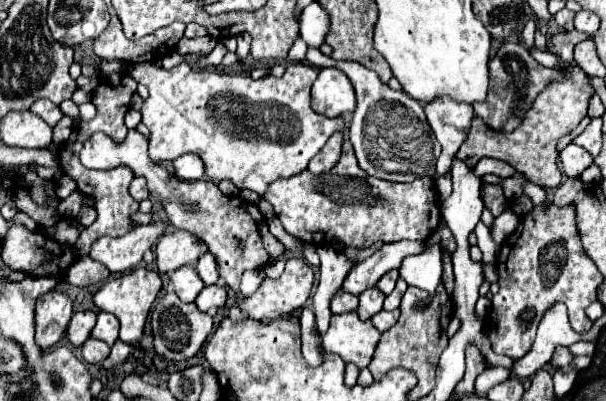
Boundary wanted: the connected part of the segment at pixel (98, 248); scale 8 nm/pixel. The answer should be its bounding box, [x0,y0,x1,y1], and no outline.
[91,223,163,273]

